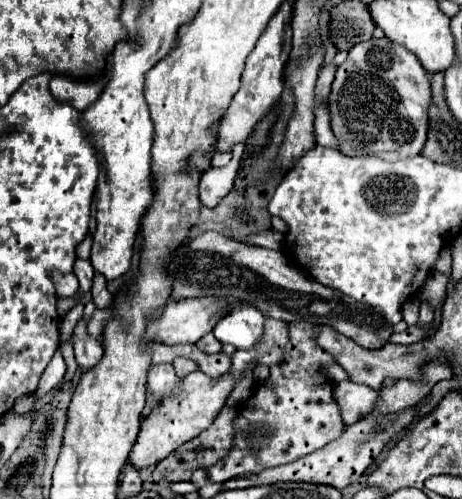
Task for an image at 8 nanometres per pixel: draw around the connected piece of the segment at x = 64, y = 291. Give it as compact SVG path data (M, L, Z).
M51 272L51 280L55 284L55 290L57 290L57 296L61 298L69 298L69 296L75 296L77 290L79 290L79 280L73 272L69 274L61 274L61 272Z

